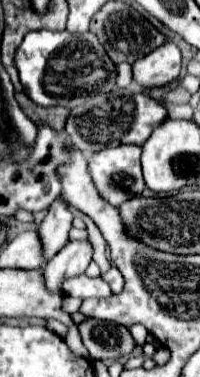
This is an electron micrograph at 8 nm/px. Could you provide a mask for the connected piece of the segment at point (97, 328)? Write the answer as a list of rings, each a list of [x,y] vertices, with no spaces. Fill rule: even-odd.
[[[90,318],[78,326],[84,346],[88,348],[90,360],[120,360],[124,358],[124,350],[134,346],[128,330],[122,324],[114,324],[108,320]]]

